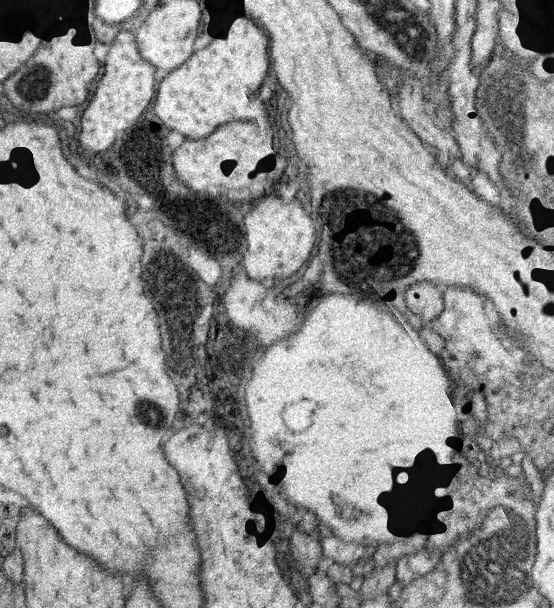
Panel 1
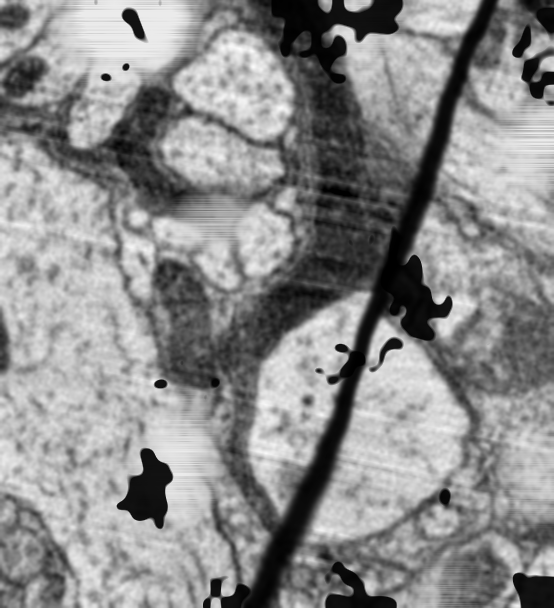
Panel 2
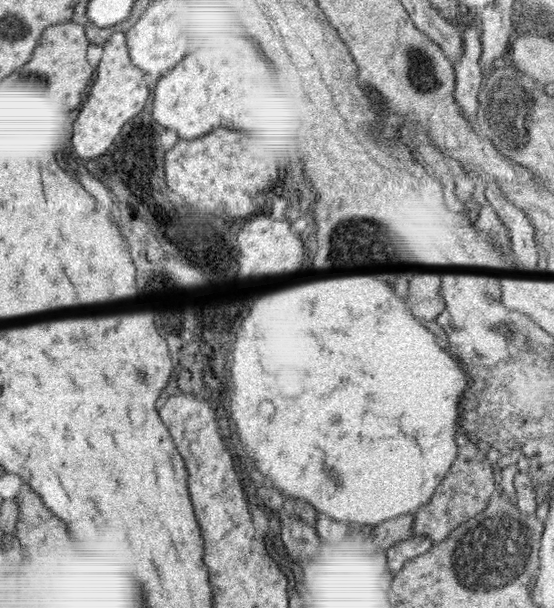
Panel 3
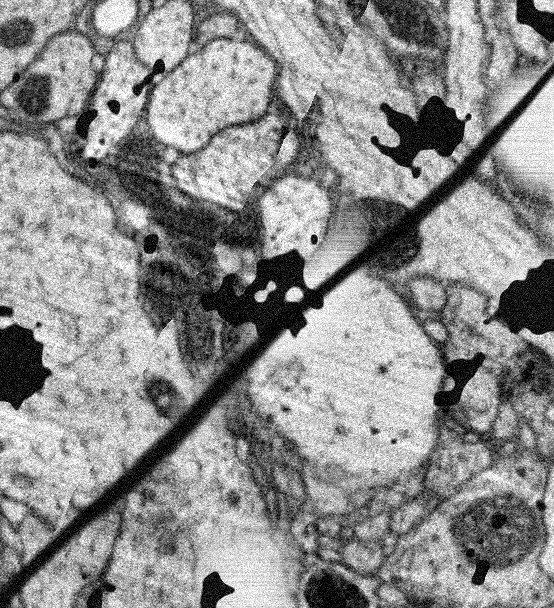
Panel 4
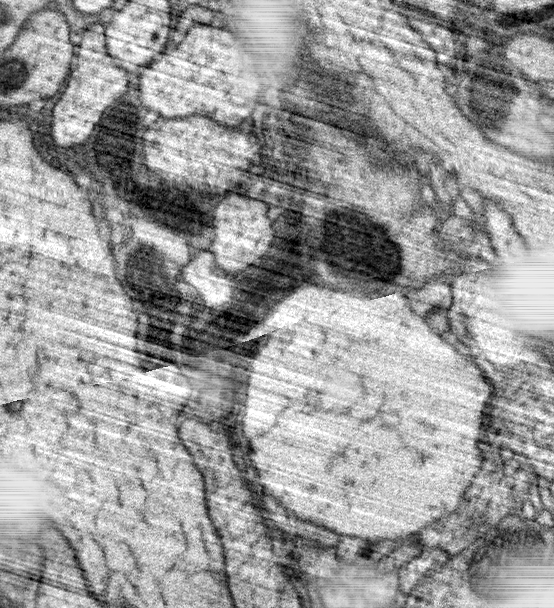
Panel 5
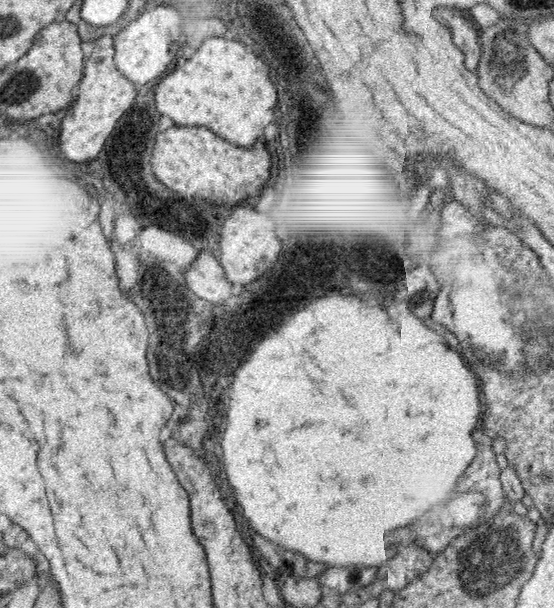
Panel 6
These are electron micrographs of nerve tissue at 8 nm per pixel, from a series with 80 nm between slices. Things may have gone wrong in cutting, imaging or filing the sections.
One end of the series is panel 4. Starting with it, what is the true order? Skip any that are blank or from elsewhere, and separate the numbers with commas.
4, 1, 3, 5, 6, 2

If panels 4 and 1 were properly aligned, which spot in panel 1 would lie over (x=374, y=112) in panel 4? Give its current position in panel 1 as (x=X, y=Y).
(x=347, y=101)

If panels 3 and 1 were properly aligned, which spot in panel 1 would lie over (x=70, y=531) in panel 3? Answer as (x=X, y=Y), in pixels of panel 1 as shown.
(x=78, y=565)

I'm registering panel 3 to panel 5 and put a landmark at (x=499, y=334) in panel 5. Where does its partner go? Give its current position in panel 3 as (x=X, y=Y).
(x=483, y=322)

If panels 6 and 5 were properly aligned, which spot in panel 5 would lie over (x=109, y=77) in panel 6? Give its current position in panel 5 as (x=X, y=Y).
(x=95, y=65)

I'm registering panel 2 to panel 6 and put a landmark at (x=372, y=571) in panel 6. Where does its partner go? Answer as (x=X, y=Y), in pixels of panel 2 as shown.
(x=341, y=542)

